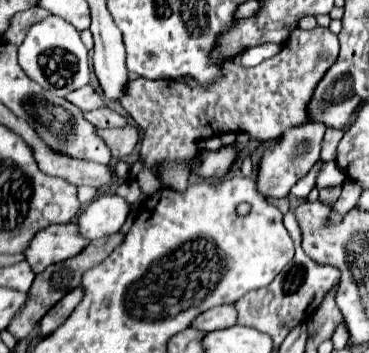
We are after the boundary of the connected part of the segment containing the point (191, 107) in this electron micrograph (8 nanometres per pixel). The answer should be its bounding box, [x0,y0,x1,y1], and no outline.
[122,28,338,190]

